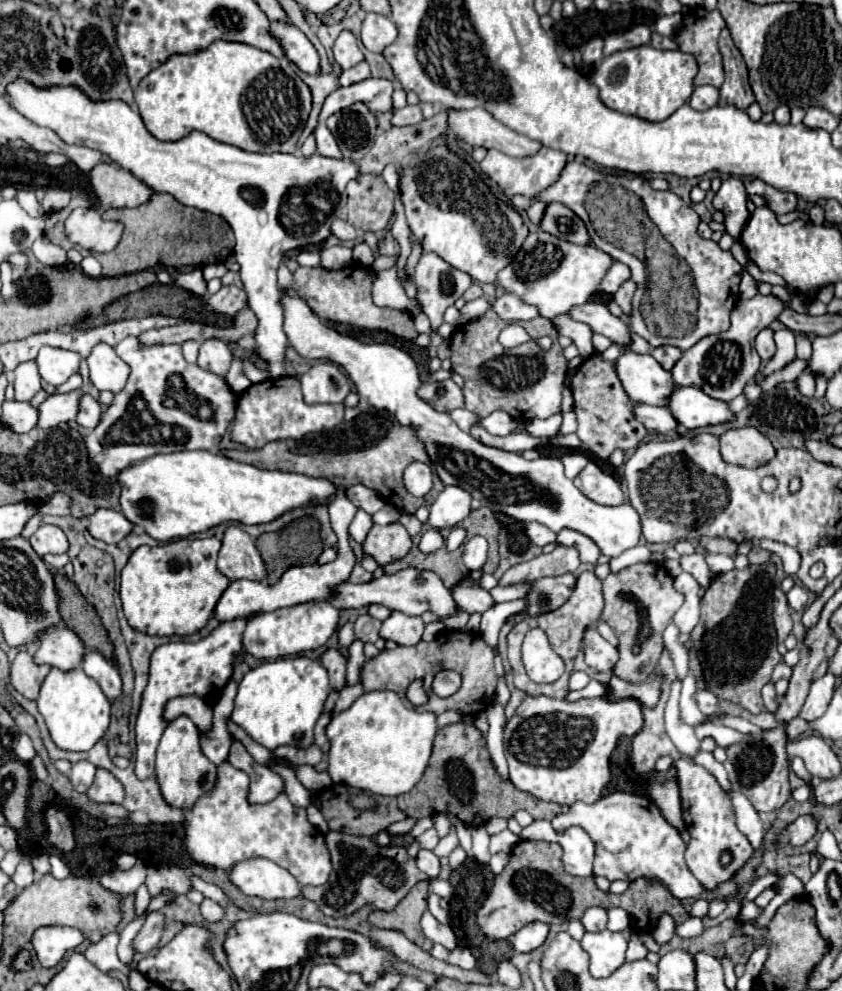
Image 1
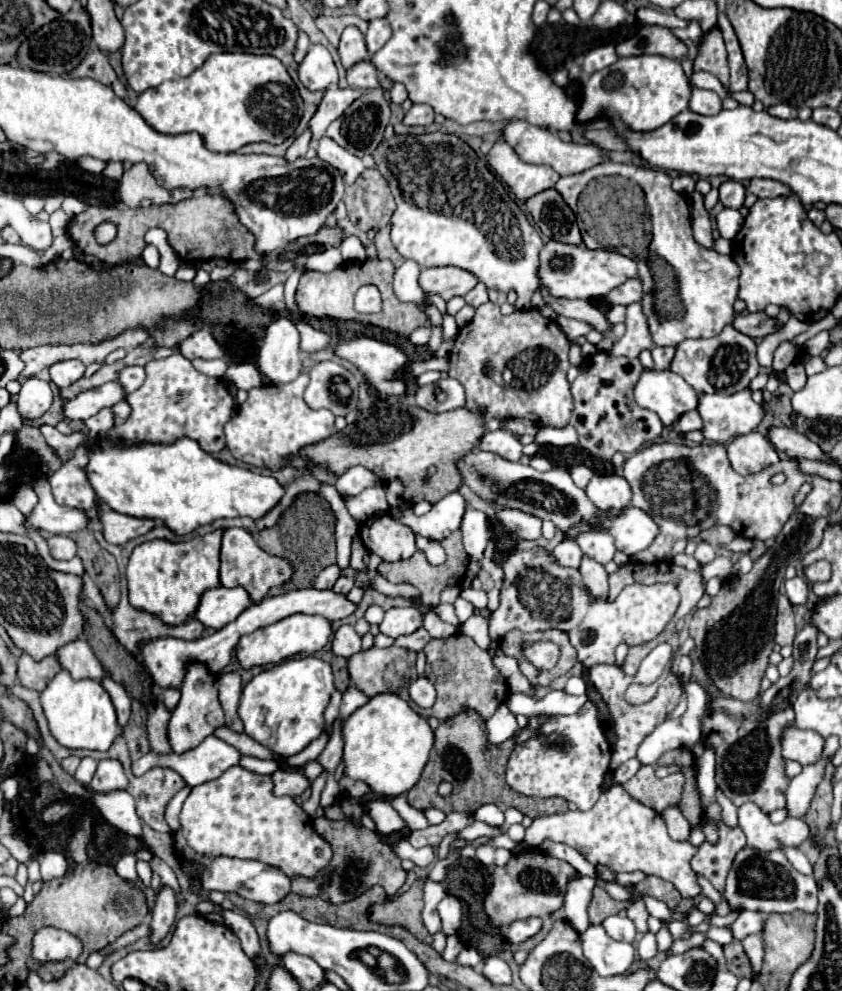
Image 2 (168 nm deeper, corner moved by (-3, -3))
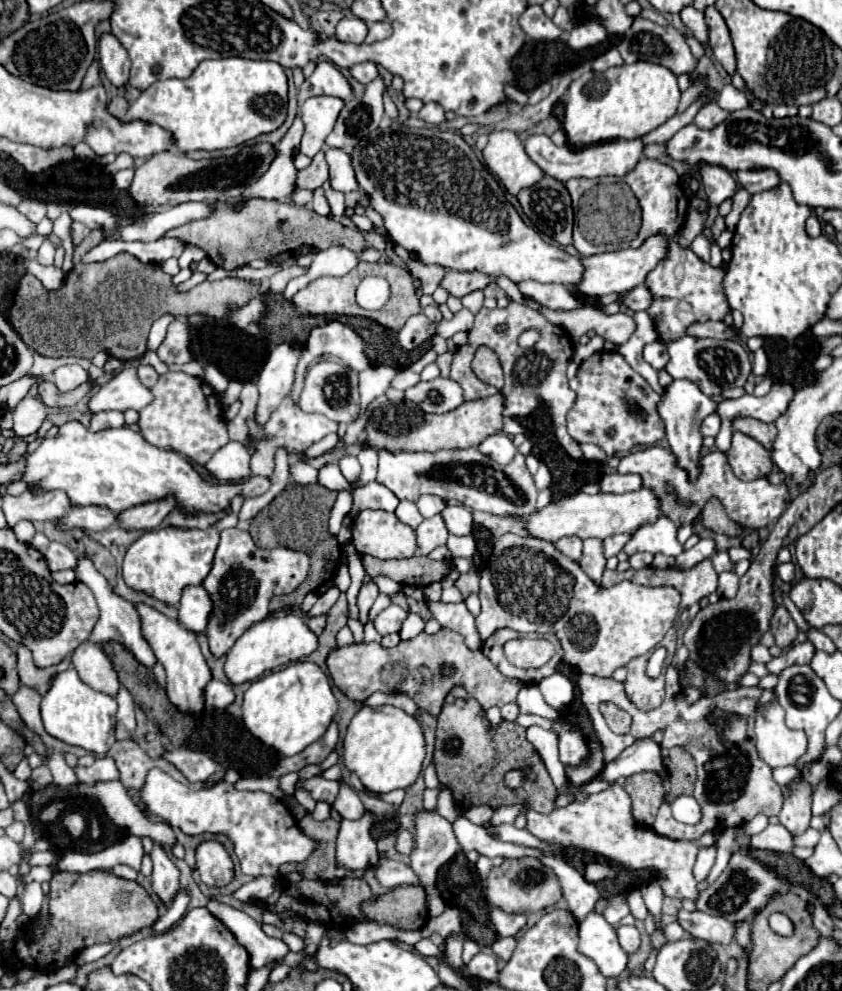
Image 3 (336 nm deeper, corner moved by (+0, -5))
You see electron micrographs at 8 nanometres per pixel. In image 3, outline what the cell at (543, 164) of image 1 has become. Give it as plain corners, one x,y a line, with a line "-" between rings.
491,131
483,159
511,195
535,185
543,177
543,171
529,159
515,131

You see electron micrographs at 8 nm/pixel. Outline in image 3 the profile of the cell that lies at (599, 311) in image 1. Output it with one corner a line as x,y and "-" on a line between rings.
523,281
523,283
517,283
517,287
523,295
529,295
531,299
535,299
537,303
541,303
549,309
575,309
575,307
579,307
579,301
573,297
571,291
567,291
565,285

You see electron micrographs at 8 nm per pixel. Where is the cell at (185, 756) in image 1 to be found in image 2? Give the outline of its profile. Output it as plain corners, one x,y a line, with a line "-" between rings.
190,665
180,693
182,699
172,711
168,725
168,739
174,753
186,753
186,749
194,749
194,745
200,745
216,727
224,725
224,709
218,701
218,681
206,671
204,665

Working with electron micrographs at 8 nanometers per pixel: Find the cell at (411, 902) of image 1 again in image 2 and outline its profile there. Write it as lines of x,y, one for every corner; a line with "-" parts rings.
418,879
406,893
398,895
394,901
386,901
382,905
370,907
370,921
380,925
400,925
408,929
418,941
432,945
432,935
426,931
422,923
422,889
424,881

